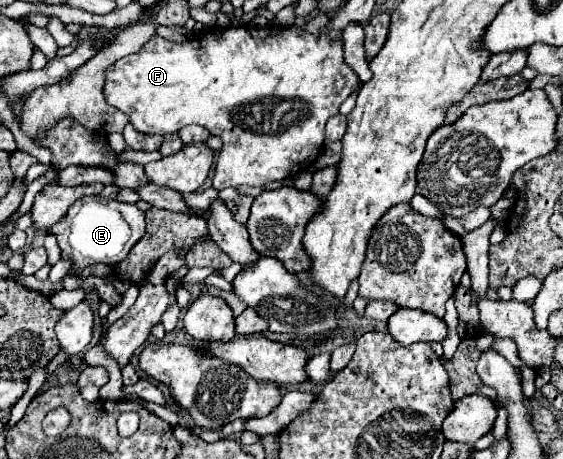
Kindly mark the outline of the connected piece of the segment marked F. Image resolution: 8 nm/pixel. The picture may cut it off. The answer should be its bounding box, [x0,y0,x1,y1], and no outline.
[103,27,357,191]

